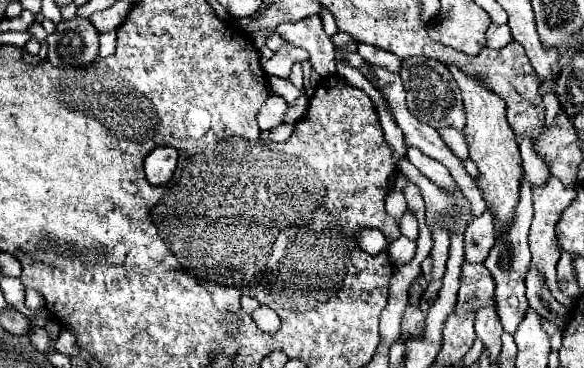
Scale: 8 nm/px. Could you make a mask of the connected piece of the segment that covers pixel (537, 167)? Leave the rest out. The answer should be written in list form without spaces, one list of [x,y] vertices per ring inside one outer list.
[[[531,138],[521,140],[519,150],[521,150],[521,156],[523,156],[525,178],[527,178],[531,184],[543,184],[551,174],[549,174],[549,170],[547,170],[547,164],[535,154]]]

